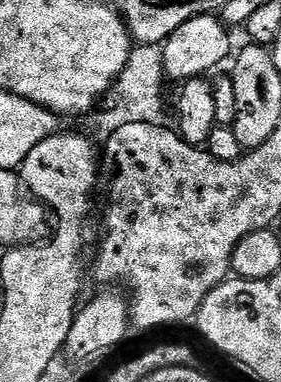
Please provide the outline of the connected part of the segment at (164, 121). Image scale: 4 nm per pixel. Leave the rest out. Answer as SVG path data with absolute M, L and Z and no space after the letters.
M157 43L136 45L129 54L128 62L124 66L115 86L117 104L103 111L95 124L97 132L102 138L108 138L128 124L155 124L156 127L177 130L179 116L165 108L163 84L165 85L165 65L163 64L164 47Z

